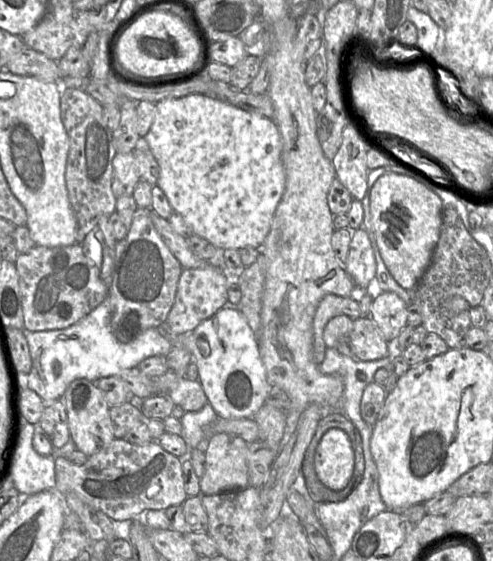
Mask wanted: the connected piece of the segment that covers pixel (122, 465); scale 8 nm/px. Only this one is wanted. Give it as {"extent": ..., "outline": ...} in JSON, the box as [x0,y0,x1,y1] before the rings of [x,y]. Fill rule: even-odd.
{"extent":[55,438,188,523],"outline":[[[115,438],[109,446],[102,449],[101,451],[89,456],[87,461],[83,465],[74,465],[67,458],[58,457],[55,460],[55,478],[56,478],[56,486],[55,491],[63,496],[67,493],[73,493],[77,495],[82,501],[92,506],[93,508],[100,510],[105,513],[111,520],[118,523],[131,523],[132,521],[139,521],[141,514],[147,510],[165,510],[170,506],[174,505],[182,505],[184,501],[188,498],[188,495],[184,489],[184,478],[182,471],[182,459],[176,457],[166,450],[164,450],[157,441],[152,441],[149,444],[139,446],[124,439]]]}

